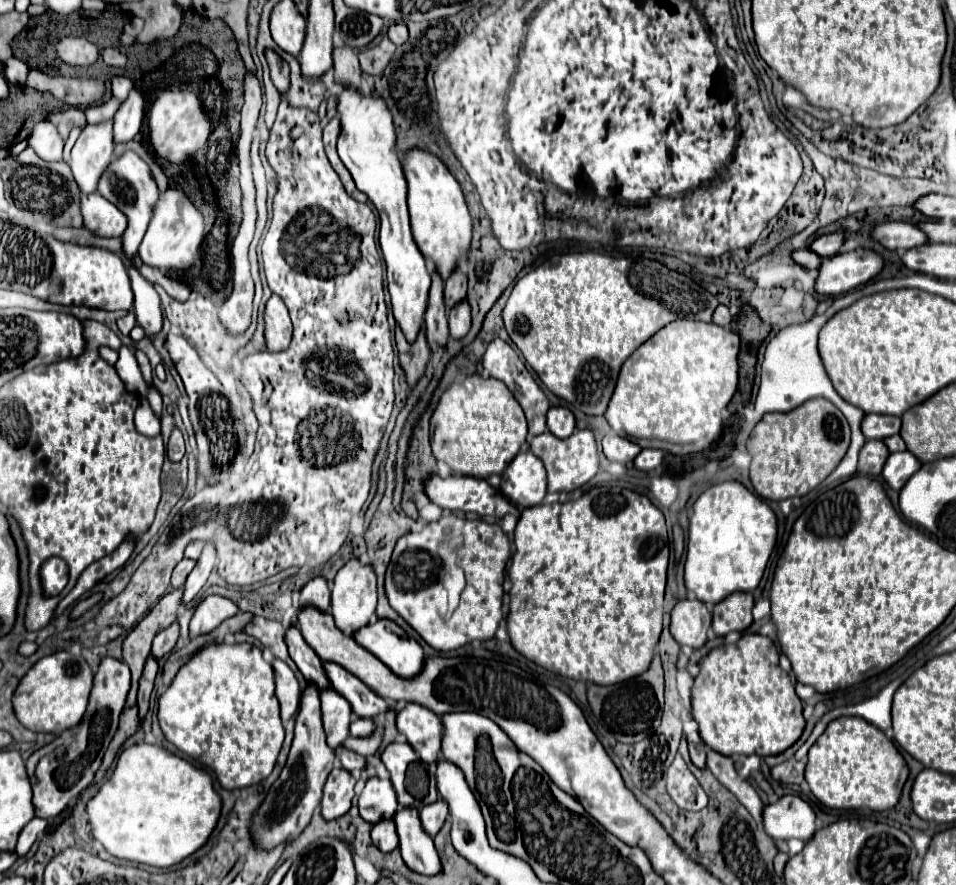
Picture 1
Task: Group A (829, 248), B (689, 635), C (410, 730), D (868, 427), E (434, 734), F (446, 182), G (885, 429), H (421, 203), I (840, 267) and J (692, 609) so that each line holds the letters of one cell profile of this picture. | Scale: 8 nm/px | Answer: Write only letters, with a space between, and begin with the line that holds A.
A
B J
C E
D G
F H
I

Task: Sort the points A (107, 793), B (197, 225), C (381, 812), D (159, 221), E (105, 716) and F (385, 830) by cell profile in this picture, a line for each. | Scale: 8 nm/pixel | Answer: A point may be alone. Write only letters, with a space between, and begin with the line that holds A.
A
B D
C
E
F

